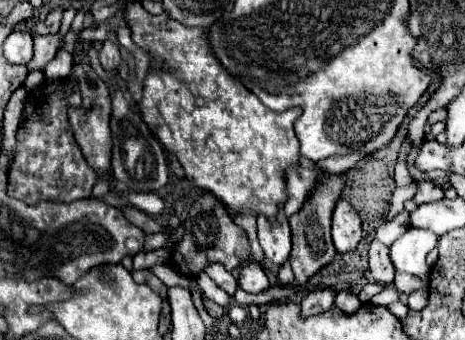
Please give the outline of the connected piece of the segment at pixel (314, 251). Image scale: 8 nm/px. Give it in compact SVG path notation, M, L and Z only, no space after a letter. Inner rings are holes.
M318 173L318 187L314 189L314 195L310 195L310 199L306 201L306 207L302 207L298 215L290 217L290 229L292 229L290 263L292 263L298 285L304 285L318 269L328 265L336 255L336 249L330 237L330 221L332 221L334 205L340 199L340 193L344 189L344 183L346 183L346 175Z

